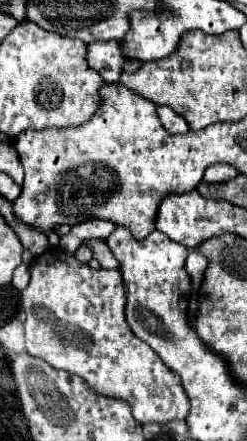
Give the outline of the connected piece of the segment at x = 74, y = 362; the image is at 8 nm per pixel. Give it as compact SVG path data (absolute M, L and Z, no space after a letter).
M48 248L40 254L30 266L30 282L20 293L20 307L26 312L24 329L26 331L26 350L32 356L46 360L50 366L62 368L70 374L82 376L96 392L112 398L122 398L132 406L132 414L140 424L148 422L170 422L170 420L184 420L190 402L184 394L180 378L164 366L160 356L134 332L130 330L126 316L126 290L122 282L122 274L104 268L90 268L82 264L72 254L64 252L62 248Z

